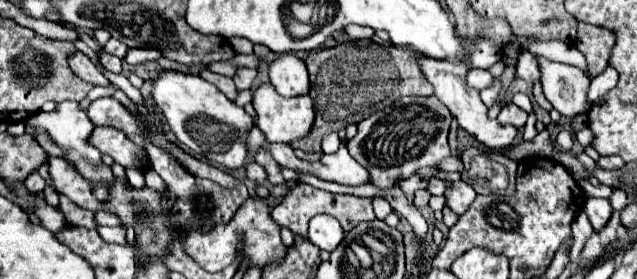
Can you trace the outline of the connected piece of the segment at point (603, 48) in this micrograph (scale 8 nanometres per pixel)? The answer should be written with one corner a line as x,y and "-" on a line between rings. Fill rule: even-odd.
577,23
577,49
587,59
587,77
593,79
599,73
605,71
609,53
615,45
615,33
607,31
605,27
589,25
589,23

